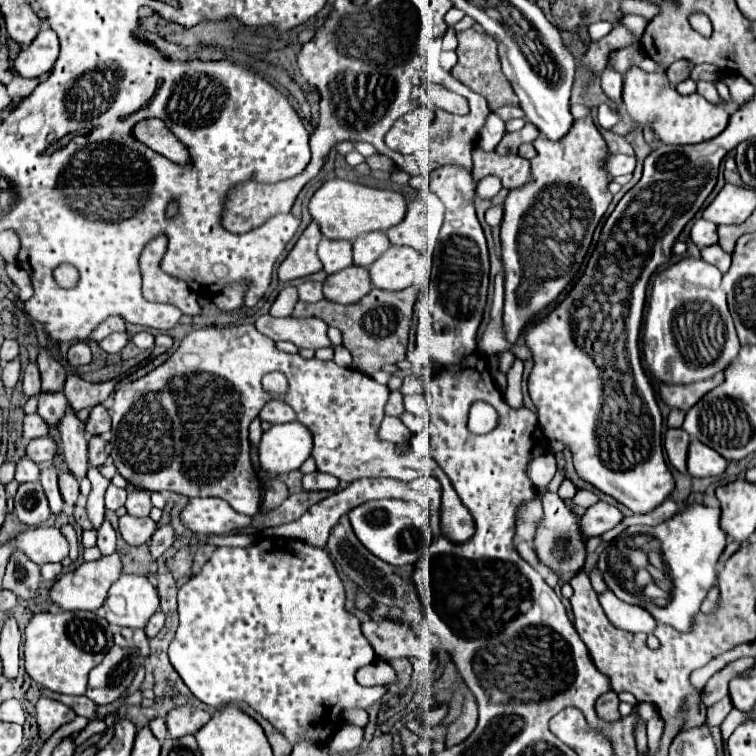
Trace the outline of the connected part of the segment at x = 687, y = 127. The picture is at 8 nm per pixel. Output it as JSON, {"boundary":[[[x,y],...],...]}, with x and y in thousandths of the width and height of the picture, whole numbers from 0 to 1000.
{"boundary":[[[836,90],[828,98],[823,130],[828,138],[831,153],[847,167],[857,164],[865,172],[865,177],[870,180],[870,185],[878,190],[934,188],[934,185],[950,180],[960,169],[963,156],[966,156],[958,138],[939,138],[926,124],[902,127],[886,114],[881,98],[857,98],[857,95],[849,95],[847,90]]]}

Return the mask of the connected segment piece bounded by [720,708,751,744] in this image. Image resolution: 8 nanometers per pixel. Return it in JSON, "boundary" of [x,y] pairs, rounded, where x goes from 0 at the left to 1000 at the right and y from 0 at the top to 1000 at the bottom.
{"boundary":[[[970,937],[952,960],[956,983],[960,984],[962,978],[967,974],[971,966],[992,950],[992,943],[985,943]]]}

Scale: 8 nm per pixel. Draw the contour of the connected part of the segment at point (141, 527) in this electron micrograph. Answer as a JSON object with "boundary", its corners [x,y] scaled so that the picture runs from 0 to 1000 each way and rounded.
{"boundary":[[[169,680],[159,685],[159,706],[172,722],[188,722],[198,717],[204,704],[206,693],[201,690],[201,685],[175,685]]]}

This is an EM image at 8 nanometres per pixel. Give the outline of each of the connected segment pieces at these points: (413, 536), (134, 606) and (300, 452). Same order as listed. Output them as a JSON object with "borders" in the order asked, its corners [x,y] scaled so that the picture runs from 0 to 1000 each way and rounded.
{"borders":[[[[492,661],[471,669],[460,677],[463,693],[474,714],[503,741],[519,749],[548,746],[556,738],[556,728],[569,722],[571,701],[566,696],[566,680],[545,667],[545,664],[526,664],[526,661]]],[[[161,759],[143,783],[138,796],[138,817],[146,825],[190,831],[209,804],[212,794],[206,778],[193,762]]],[[[397,558],[360,563],[341,587],[344,619],[360,630],[394,622],[413,598],[413,577]]]]}

